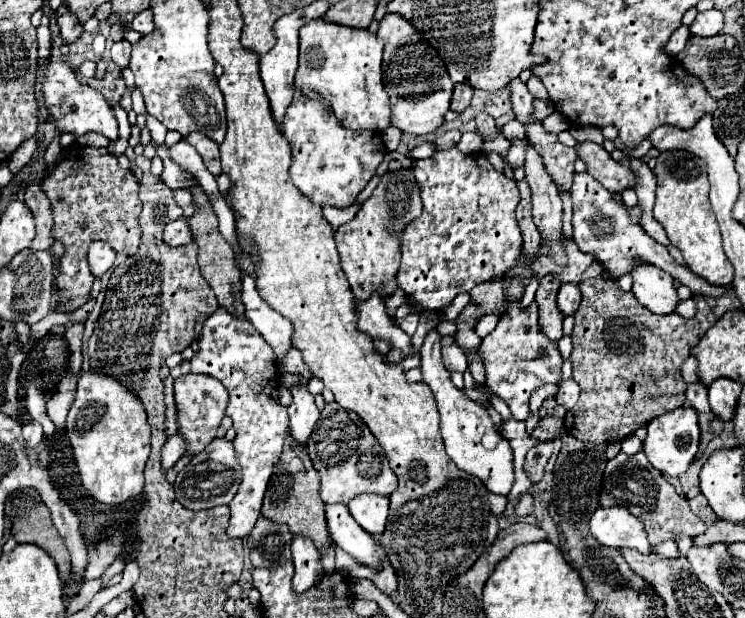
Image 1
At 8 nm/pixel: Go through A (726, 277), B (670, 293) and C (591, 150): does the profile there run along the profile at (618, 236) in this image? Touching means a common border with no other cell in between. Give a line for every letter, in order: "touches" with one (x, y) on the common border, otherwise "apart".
A: touches (704, 278)
B: touches (654, 266)
C: touches (599, 181)

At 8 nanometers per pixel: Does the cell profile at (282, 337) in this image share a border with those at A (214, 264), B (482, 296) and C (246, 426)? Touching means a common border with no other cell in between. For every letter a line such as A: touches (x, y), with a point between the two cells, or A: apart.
A: touches (241, 296)
B: apart
C: touches (265, 341)

